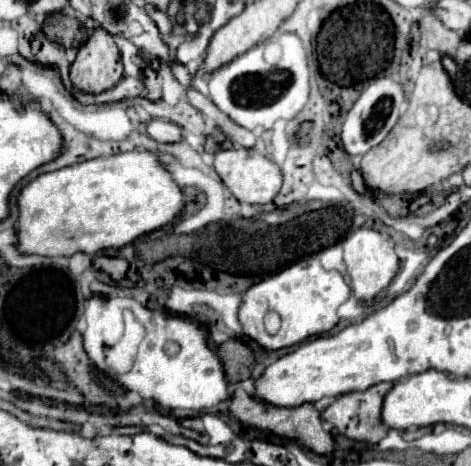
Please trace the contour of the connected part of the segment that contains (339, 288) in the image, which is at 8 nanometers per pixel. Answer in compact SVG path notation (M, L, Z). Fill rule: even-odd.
M306 257L282 269L280 273L252 285L242 295L238 317L244 333L250 339L254 339L266 351L278 351L278 349L296 345L312 335L328 333L338 323L336 311L348 297L350 297L350 287L338 271L326 271L320 265L320 261ZM268 311L276 311L282 319L280 331L276 335L270 335L264 329L264 315Z

